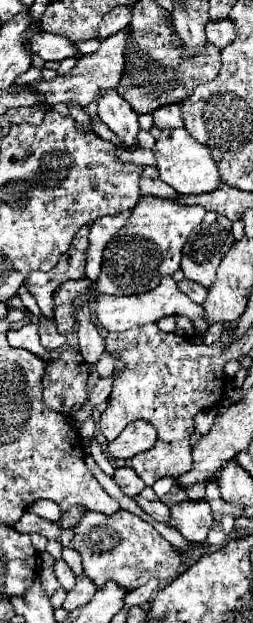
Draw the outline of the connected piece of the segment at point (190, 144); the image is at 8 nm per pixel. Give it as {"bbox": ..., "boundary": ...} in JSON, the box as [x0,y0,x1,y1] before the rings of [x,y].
{"bbox":[153,127,221,193],"boundary":[[[185,127],[163,129],[161,137],[153,147],[153,155],[157,159],[157,169],[161,173],[161,179],[167,185],[171,185],[177,193],[207,193],[207,191],[215,191],[221,183],[217,165],[213,163],[209,149],[199,141],[195,141]]]}

